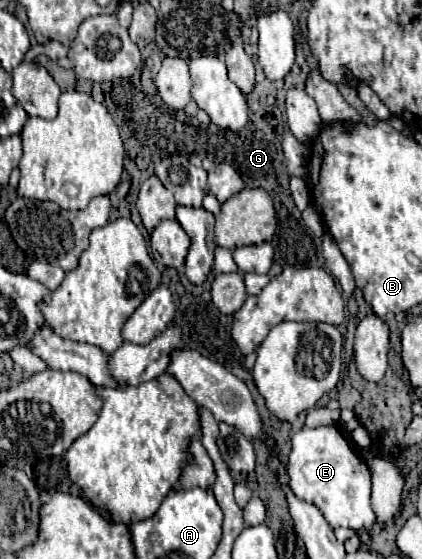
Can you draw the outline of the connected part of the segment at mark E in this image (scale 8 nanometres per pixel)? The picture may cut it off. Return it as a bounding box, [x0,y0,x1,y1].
[287,426,377,532]

